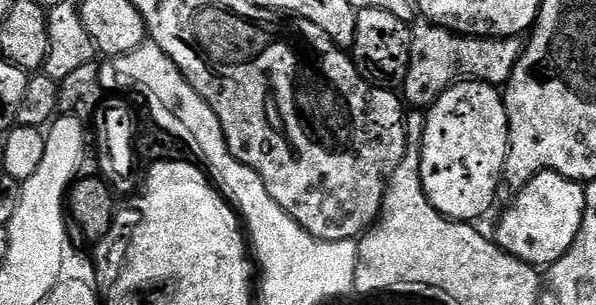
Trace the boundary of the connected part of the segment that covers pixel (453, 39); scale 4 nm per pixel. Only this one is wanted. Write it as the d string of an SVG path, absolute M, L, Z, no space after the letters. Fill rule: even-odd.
M415 20L410 31L410 62L400 86L401 96L407 106L422 111L433 105L448 86L463 79L505 86L523 48L518 37L463 37L431 21Z

